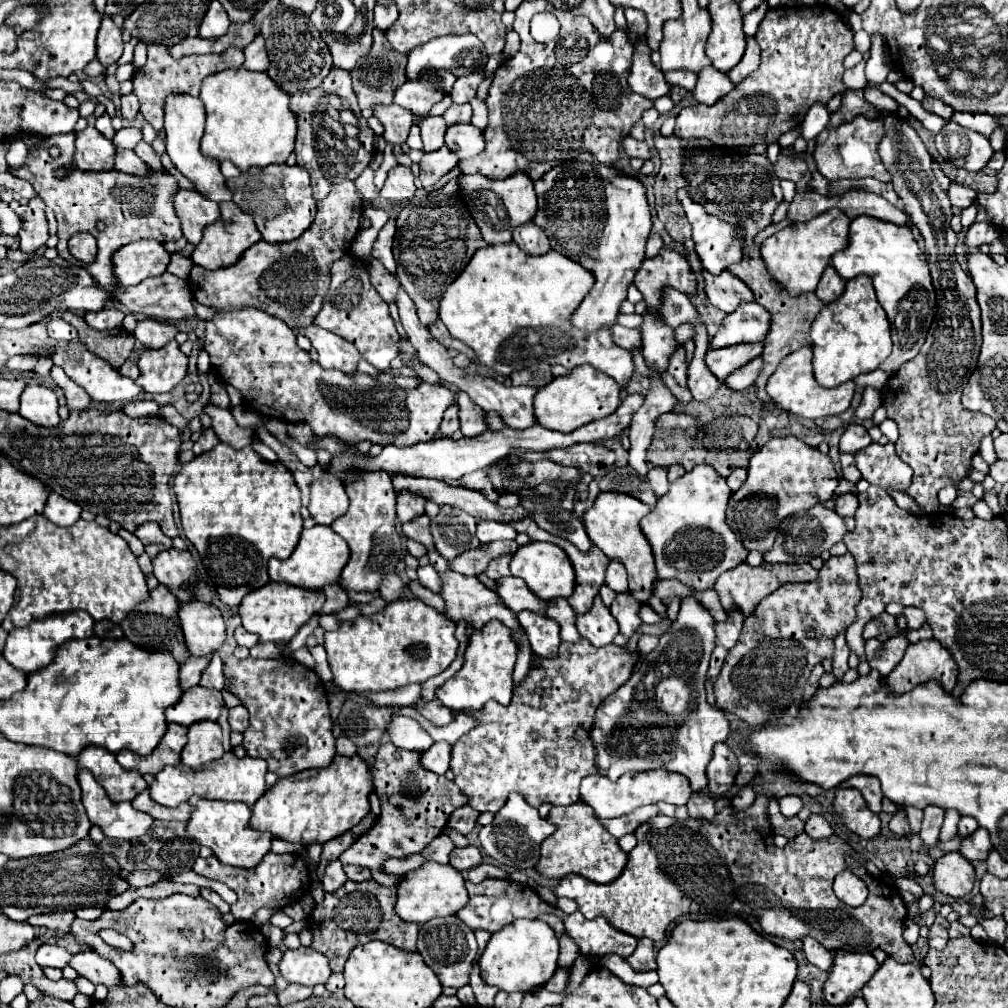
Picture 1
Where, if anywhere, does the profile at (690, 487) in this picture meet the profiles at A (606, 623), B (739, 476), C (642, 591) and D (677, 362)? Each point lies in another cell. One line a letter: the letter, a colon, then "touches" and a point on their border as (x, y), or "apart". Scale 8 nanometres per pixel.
A: apart
B: touches (728, 485)
C: touches (650, 545)
D: apart

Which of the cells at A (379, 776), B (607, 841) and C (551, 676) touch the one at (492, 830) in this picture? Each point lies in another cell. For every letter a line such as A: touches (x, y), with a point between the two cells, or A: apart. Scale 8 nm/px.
A: apart
B: touches (544, 839)
C: touches (522, 796)

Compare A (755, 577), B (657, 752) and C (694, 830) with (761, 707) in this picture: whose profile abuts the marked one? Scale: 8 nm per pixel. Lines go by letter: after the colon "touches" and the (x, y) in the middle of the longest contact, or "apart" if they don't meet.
A: touches (762, 599)
B: touches (719, 708)
C: apart

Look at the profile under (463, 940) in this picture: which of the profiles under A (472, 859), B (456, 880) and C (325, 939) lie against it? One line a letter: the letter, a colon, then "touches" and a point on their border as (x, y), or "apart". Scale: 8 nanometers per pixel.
A: apart
B: touches (437, 917)
C: touches (417, 938)

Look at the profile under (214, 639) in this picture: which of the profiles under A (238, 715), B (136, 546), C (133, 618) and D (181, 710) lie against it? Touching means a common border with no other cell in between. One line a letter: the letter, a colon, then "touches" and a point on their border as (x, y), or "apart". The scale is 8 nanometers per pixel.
A: apart
B: apart
C: touches (182, 631)
D: apart

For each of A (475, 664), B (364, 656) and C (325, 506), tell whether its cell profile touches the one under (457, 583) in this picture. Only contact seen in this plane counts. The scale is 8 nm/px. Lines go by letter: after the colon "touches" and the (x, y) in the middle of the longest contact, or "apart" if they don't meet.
A: touches (502, 622)
B: touches (448, 617)
C: apart

